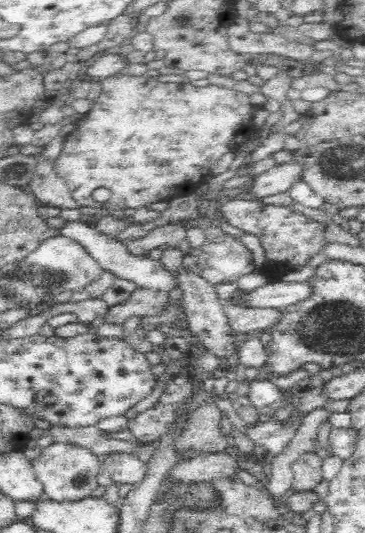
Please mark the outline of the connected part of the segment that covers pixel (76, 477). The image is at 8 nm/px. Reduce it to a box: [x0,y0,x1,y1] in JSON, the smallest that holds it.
[31,442,102,502]

